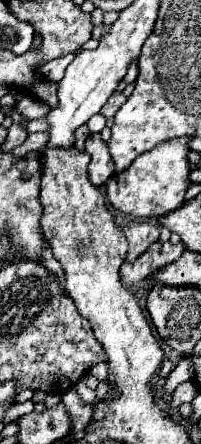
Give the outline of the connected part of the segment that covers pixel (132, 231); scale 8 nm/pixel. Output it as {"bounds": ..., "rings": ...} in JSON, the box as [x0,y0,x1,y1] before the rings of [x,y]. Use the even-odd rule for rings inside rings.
{"bounds":[115,216,159,262],"rings":[[[119,216],[115,224],[125,232],[129,250],[127,250],[127,262],[133,262],[139,254],[143,254],[153,242],[159,240],[159,228],[151,222],[145,220],[133,220],[133,218],[123,218]]]}

